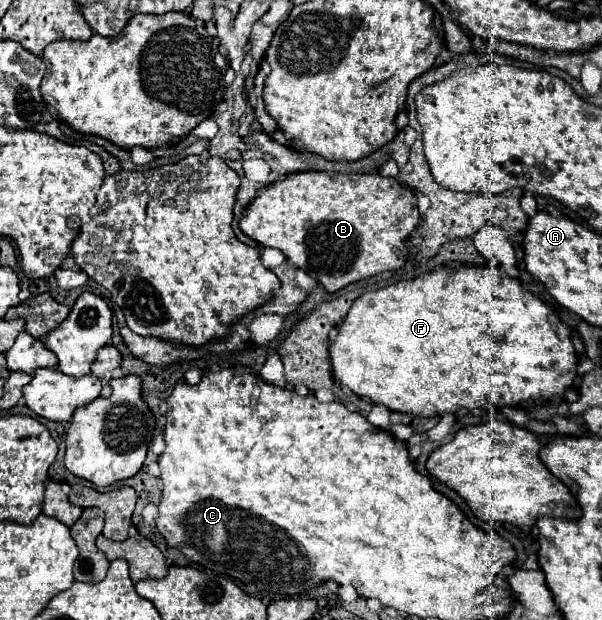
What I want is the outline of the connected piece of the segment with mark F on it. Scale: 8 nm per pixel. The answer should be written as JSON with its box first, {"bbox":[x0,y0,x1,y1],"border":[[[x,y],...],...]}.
{"bbox":[330,267,576,417],"border":[[[442,267],[430,273],[424,273],[410,281],[398,281],[394,285],[368,291],[360,295],[348,315],[344,317],[342,325],[338,327],[336,339],[330,343],[330,361],[332,373],[340,379],[352,393],[360,397],[368,397],[372,403],[386,405],[390,411],[412,413],[418,417],[442,415],[442,413],[456,413],[460,407],[464,409],[500,409],[505,406],[517,406],[536,399],[550,399],[554,395],[562,395],[566,387],[572,385],[576,377],[576,351],[572,345],[571,330],[560,320],[554,308],[534,294],[524,291],[519,279],[509,277],[497,267]]]}

